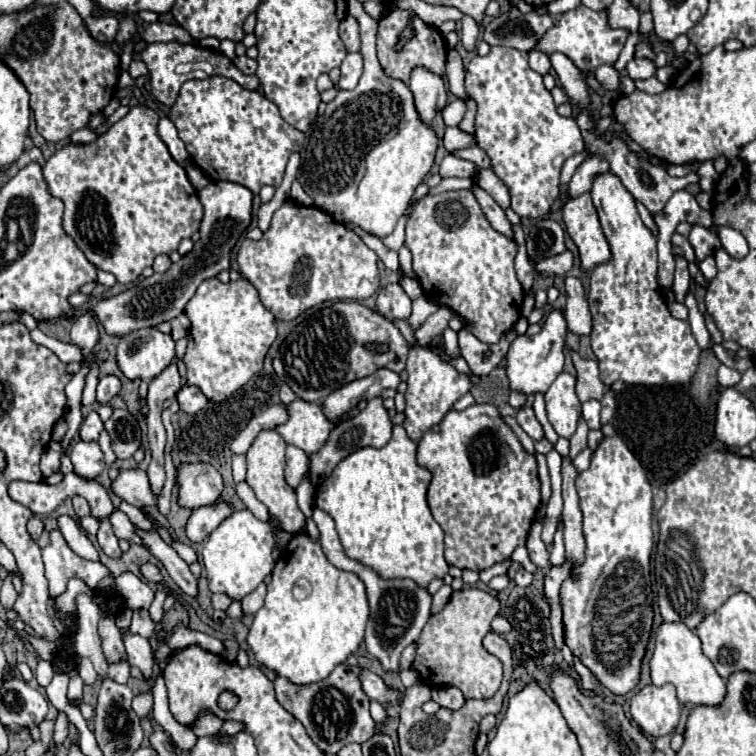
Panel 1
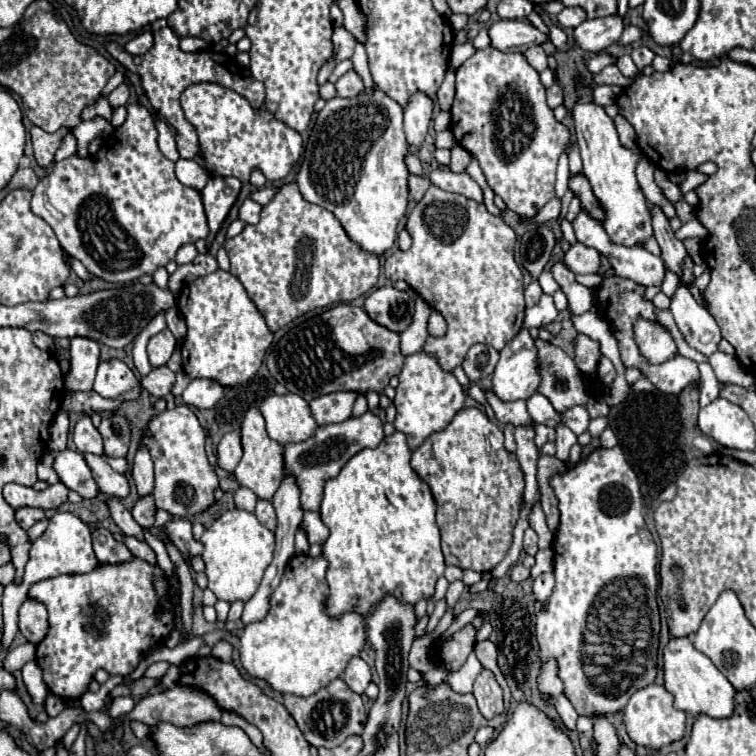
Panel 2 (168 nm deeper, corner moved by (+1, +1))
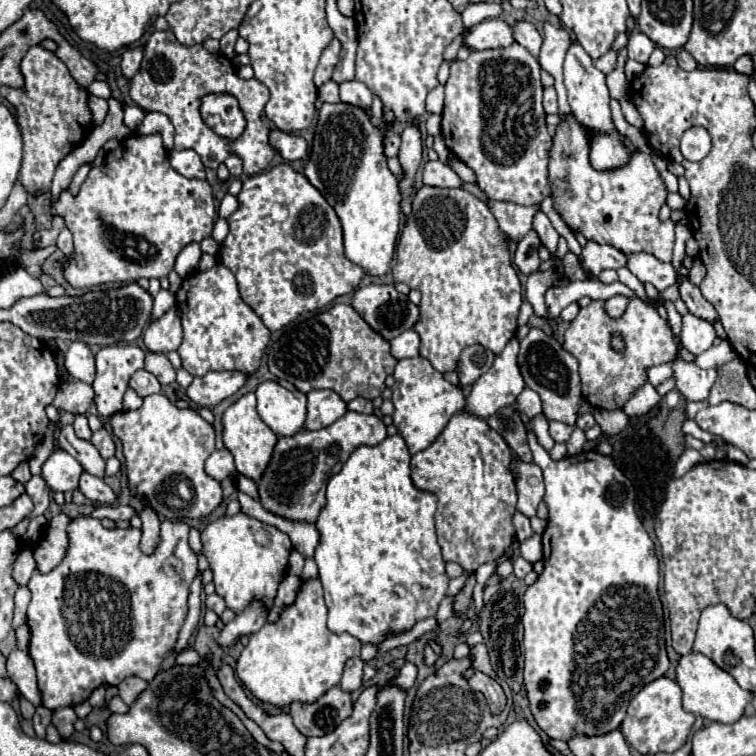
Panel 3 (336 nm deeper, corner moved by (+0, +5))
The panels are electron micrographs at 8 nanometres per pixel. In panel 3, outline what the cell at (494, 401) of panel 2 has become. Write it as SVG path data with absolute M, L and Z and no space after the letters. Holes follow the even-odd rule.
M528 433L528 443L534 453L534 463L540 465L544 471L544 503L548 507L548 525L542 535L544 543L544 571L538 575L538 579L528 587L524 593L524 615L522 615L522 625L524 625L524 687L528 693L528 703L530 711L534 715L534 721L538 727L554 739L570 741L574 735L604 735L620 727L622 719L626 717L626 707L630 699L646 687L646 683L652 683L660 675L664 675L670 667L668 655L666 655L666 645L664 645L664 619L662 619L662 603L658 597L658 581L660 581L660 563L656 557L656 549L652 539L648 537L646 529L642 527L636 511L634 511L634 487L630 479L614 465L614 461L606 455L600 455L598 451L582 451L578 455L568 455L562 461L552 461L548 451L538 445L532 433Z

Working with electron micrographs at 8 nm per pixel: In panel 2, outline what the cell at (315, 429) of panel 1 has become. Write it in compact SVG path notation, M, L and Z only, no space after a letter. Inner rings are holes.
M271 395L261 403L261 415L267 423L267 433L279 445L299 443L317 431L317 421L309 411L309 403L299 395Z

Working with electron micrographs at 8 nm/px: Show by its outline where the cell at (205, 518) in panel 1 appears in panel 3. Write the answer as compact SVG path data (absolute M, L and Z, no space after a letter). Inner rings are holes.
M76 517L70 521L68 549L62 563L48 573L36 569L28 581L28 589L32 591L26 621L32 633L28 653L36 667L38 689L46 709L54 713L62 707L74 707L86 701L96 687L118 685L128 675L146 681L154 679L162 661L174 653L188 613L188 589L198 573L198 557L188 545L188 529L186 523L164 521L156 553L144 555L138 547L140 529L104 529L94 517Z

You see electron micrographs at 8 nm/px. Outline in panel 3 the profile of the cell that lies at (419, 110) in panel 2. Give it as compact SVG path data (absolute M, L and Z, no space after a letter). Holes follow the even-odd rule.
M406 127L402 133L402 145L398 151L398 161L402 167L400 177L400 195L402 195L402 211L404 215L410 215L412 205L412 189L414 189L414 175L418 171L418 165L422 161L422 139L418 127Z

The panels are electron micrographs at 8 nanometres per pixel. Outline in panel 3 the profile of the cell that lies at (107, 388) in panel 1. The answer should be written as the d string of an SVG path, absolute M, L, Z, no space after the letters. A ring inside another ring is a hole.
M108 345L96 353L94 403L98 415L110 417L122 411L128 379L144 367L144 351L138 345Z

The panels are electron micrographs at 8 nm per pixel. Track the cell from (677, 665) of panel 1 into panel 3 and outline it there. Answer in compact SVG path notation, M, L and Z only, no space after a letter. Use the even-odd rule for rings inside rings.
M702 653L684 655L676 667L676 677L678 677L678 685L684 691L684 695L682 695L684 709L694 715L700 715L702 719L708 719L708 721L736 723L746 713L746 707L752 701L750 691L744 691L730 673L716 667L714 661Z

